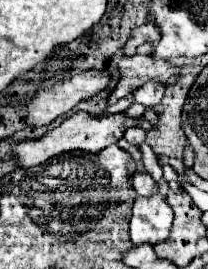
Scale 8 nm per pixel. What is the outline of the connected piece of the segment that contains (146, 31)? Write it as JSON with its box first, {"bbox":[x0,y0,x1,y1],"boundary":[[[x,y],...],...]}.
{"bbox":[123,23,161,55],"boundary":[[[145,23],[145,25],[135,27],[135,29],[131,31],[131,37],[127,39],[127,43],[125,43],[125,47],[123,47],[123,53],[125,53],[125,55],[133,55],[135,49],[137,49],[141,43],[157,45],[159,39],[161,39],[159,29],[157,29],[155,25],[151,25],[151,23]]]}

